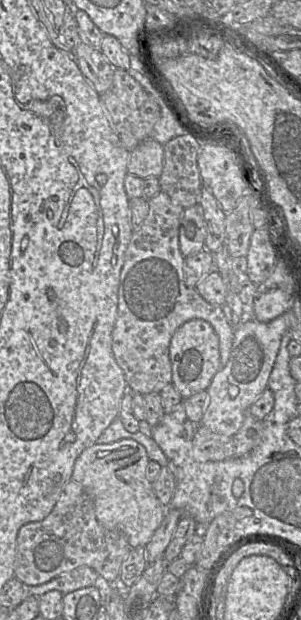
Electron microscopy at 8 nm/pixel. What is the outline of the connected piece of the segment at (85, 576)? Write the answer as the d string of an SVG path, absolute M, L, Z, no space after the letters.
M80 566L71 571L64 572L54 579L41 585L30 586L30 593L35 597L56 590L63 595L70 592L94 586L99 574L88 566Z

